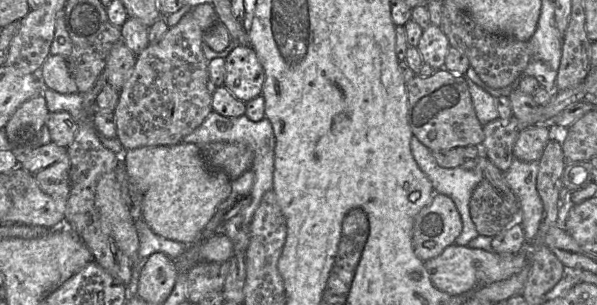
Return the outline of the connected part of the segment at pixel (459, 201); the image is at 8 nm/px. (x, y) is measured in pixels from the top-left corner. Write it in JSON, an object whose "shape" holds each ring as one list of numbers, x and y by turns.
{"shape":[[413,134,411,150,419,168,431,181,435,193,444,194,454,201,463,225,455,244,467,246,472,239,479,236,470,216,469,202,475,187,485,180,482,170,478,165,473,169,441,167,432,152]]}

